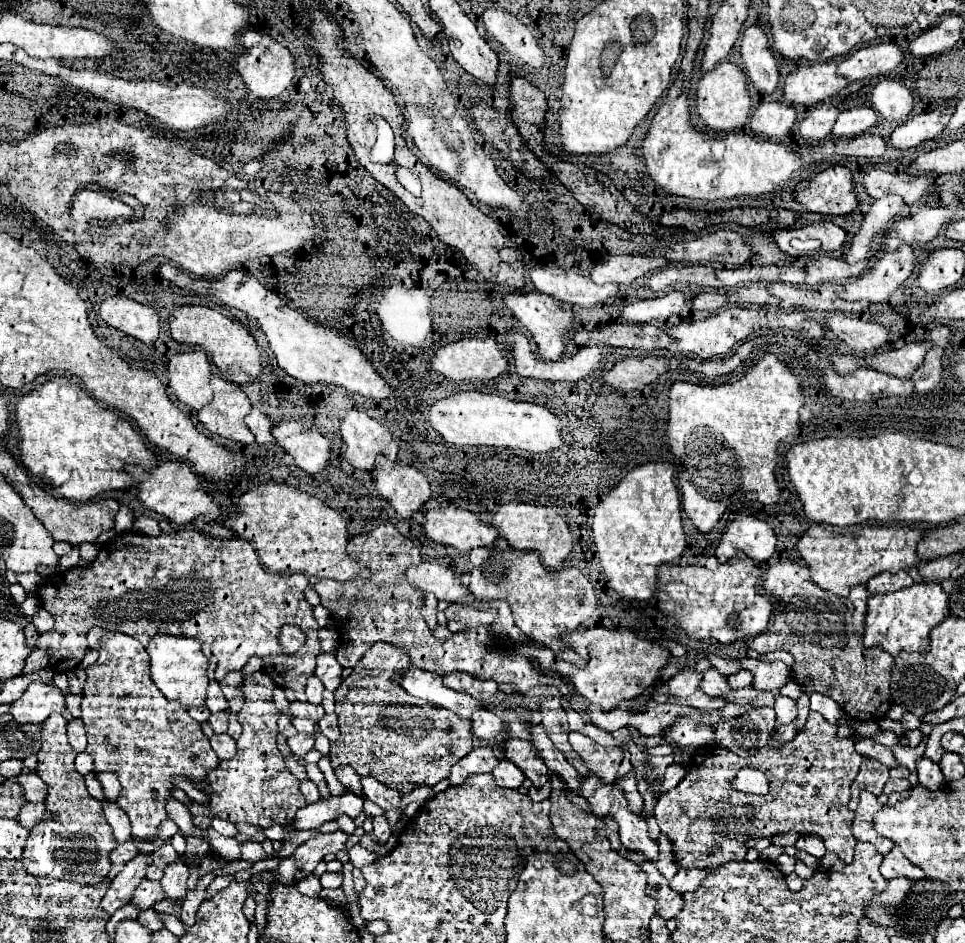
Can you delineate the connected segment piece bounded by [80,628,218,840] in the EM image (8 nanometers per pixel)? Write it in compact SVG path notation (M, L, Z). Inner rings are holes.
M94 628L88 644L100 658L86 668L86 684L82 692L82 722L88 736L86 752L94 758L96 772L112 770L118 774L122 790L116 804L132 822L132 836L154 840L158 826L166 820L164 800L170 794L170 778L182 774L198 788L206 770L218 764L216 752L210 748L200 724L188 716L182 704L170 702L150 682L150 658L144 646L126 634L114 634ZM128 652L138 652L138 664Z

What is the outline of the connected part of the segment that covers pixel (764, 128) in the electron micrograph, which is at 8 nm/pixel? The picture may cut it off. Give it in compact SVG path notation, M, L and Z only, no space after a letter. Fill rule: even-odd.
M762 102L750 118L756 136L782 142L796 122L796 108L786 102Z

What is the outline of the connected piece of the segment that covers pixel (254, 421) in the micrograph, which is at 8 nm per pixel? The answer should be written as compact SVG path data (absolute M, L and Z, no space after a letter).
M252 408L252 412L246 416L246 426L248 426L250 432L256 436L256 442L258 442L258 444L274 442L272 422L270 422L268 416L262 414L258 408Z

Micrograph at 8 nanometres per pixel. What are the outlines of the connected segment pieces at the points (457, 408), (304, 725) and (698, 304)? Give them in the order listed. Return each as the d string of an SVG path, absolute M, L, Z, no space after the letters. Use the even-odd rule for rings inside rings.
M460 392L438 400L428 412L428 422L454 446L502 446L528 452L550 452L564 444L560 418L540 404L514 402L496 394Z
M292 718L292 724L298 732L304 732L304 734L316 734L316 726L312 720L308 718Z
M702 292L702 294L696 294L692 300L692 308L694 310L720 310L720 308L726 308L728 304L728 296L724 294L716 294L716 292Z

